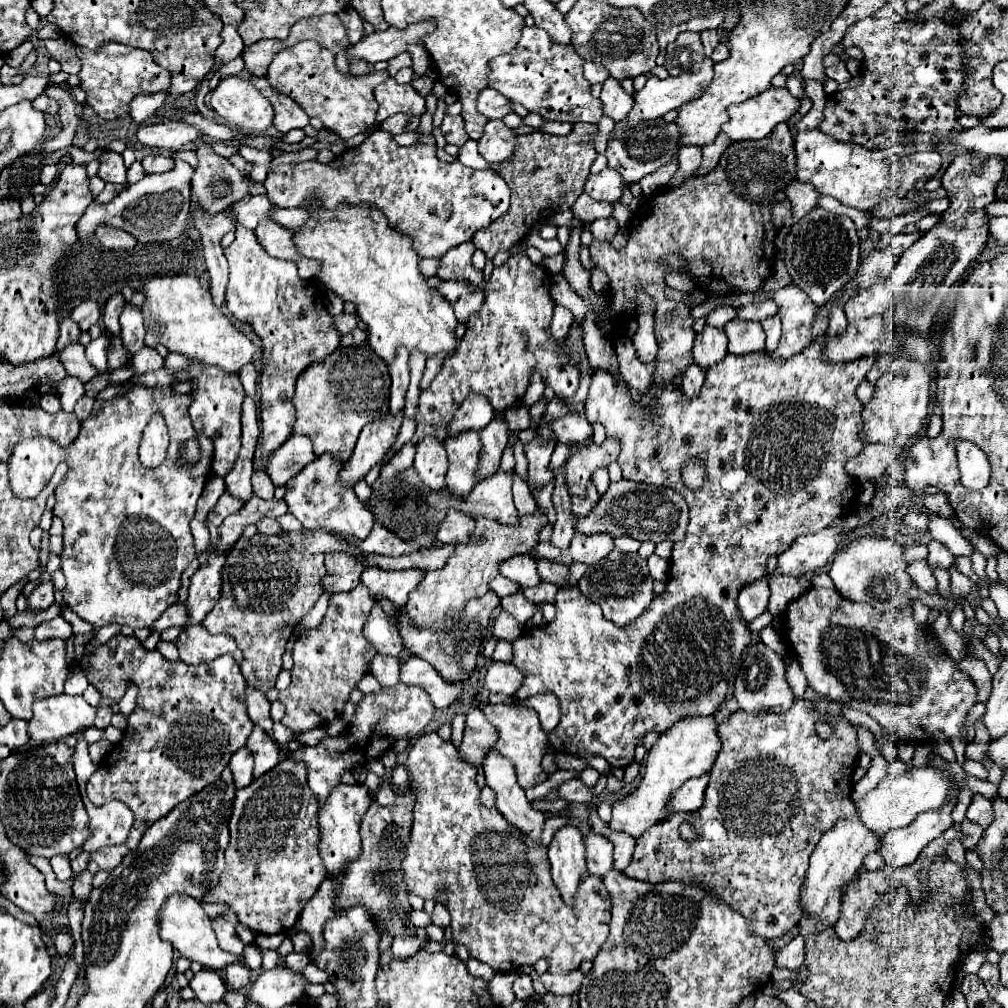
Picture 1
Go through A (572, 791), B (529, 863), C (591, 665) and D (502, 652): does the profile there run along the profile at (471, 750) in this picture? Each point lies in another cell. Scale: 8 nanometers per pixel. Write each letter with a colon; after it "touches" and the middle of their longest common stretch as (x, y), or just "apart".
A: apart
B: touches (463, 759)
C: touches (496, 734)
D: apart

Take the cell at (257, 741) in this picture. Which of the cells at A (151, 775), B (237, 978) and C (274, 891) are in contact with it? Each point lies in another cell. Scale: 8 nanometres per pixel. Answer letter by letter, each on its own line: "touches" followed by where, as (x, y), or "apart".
A: touches (248, 735)
B: apart
C: touches (269, 770)

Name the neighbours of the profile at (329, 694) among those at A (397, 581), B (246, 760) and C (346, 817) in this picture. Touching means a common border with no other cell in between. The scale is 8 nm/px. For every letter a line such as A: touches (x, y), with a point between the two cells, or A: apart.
A: touches (367, 589)
B: apart
C: apart

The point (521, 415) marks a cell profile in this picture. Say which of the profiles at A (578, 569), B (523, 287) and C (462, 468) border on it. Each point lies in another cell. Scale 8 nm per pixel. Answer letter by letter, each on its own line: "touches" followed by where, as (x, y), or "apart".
A: apart
B: touches (512, 406)
C: apart

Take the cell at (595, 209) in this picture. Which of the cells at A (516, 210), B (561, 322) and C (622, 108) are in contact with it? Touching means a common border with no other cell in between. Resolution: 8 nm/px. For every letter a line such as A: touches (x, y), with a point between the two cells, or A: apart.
A: touches (575, 200)
B: apart
C: apart

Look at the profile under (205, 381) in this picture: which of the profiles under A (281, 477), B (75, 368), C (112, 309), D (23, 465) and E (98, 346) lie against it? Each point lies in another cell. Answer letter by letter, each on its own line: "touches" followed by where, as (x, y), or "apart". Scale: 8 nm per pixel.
A: apart
B: apart
C: apart
D: touches (201, 432)
E: apart

